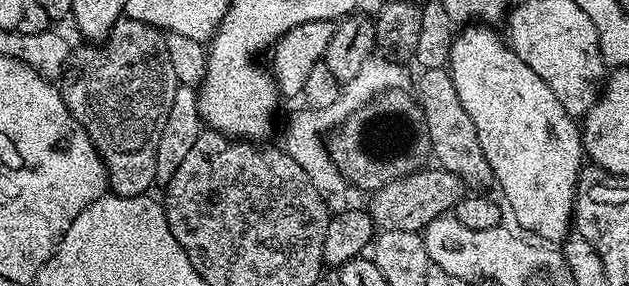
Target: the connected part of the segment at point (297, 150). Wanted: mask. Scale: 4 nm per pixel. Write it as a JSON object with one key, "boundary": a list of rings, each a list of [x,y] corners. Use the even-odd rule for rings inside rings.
{"boundary":[[[370,60],[365,62],[356,76],[343,85],[336,104],[328,104],[328,108],[323,110],[302,108],[302,111],[291,120],[290,127],[286,130],[286,143],[284,143],[286,153],[292,156],[292,160],[296,160],[296,164],[300,164],[300,168],[304,168],[308,180],[312,180],[312,184],[319,192],[338,192],[343,189],[341,186],[344,186],[342,173],[330,158],[330,151],[324,141],[324,135],[333,131],[335,126],[350,117],[352,112],[359,110],[363,104],[374,101],[377,94],[382,93],[383,90],[391,89],[395,85],[394,77],[397,76],[398,70],[394,66],[389,66],[389,64],[394,64],[389,61],[386,61],[387,63],[373,62]]]}

